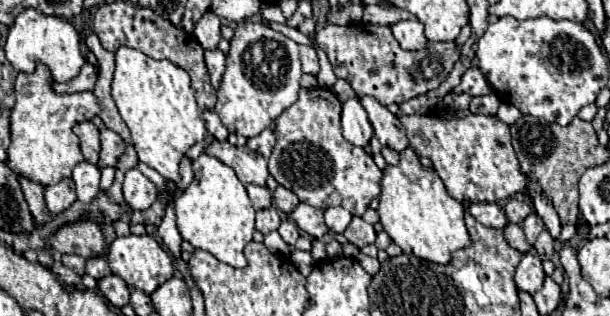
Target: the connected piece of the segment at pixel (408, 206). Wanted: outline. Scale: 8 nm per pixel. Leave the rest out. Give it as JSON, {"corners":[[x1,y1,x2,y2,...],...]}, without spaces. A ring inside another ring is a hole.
{"corners":[[406,148,400,154,398,166,388,166,384,170,382,194,378,200,380,224,404,254,412,254,436,264,450,264,452,252,468,248,470,236,464,224,462,204,448,196,444,182,434,170,420,166,418,156,412,148]]}

